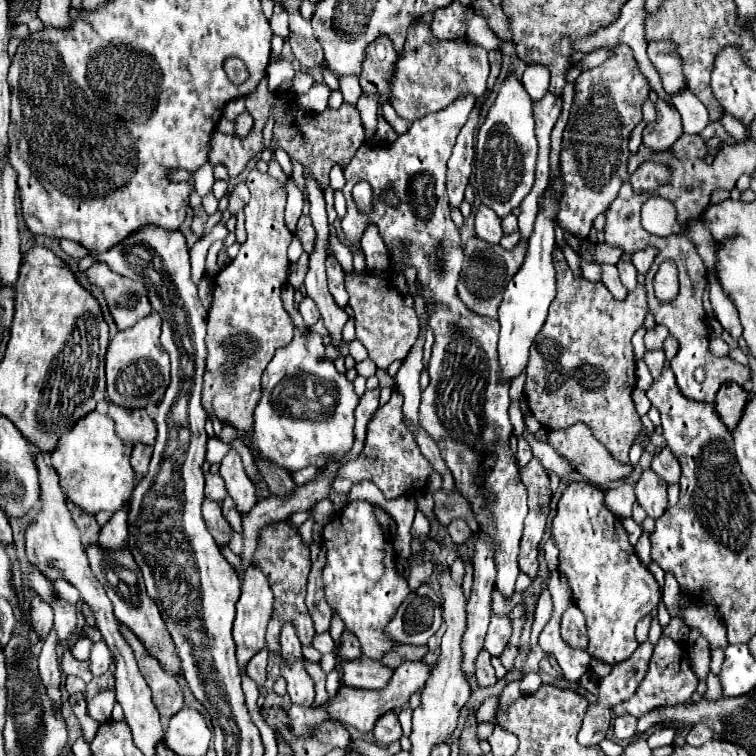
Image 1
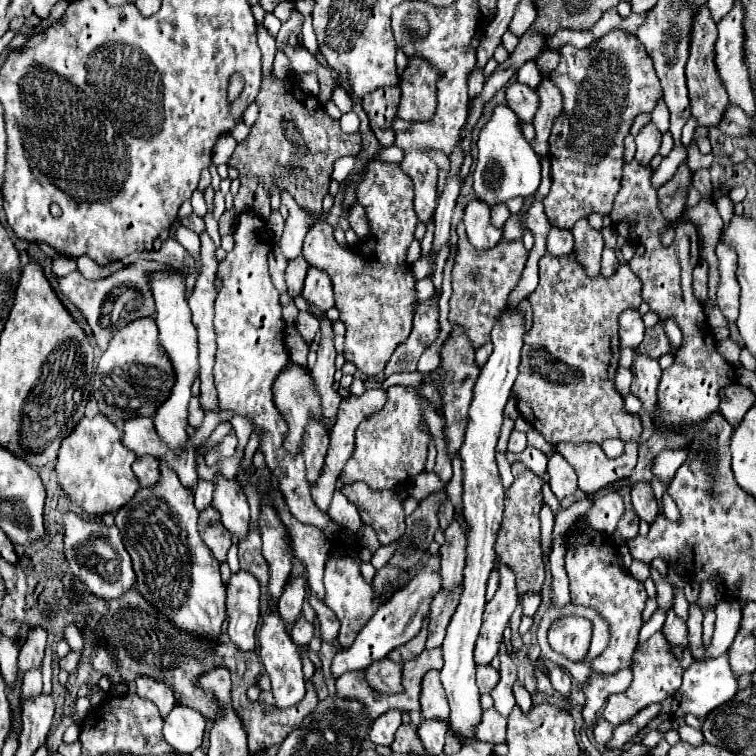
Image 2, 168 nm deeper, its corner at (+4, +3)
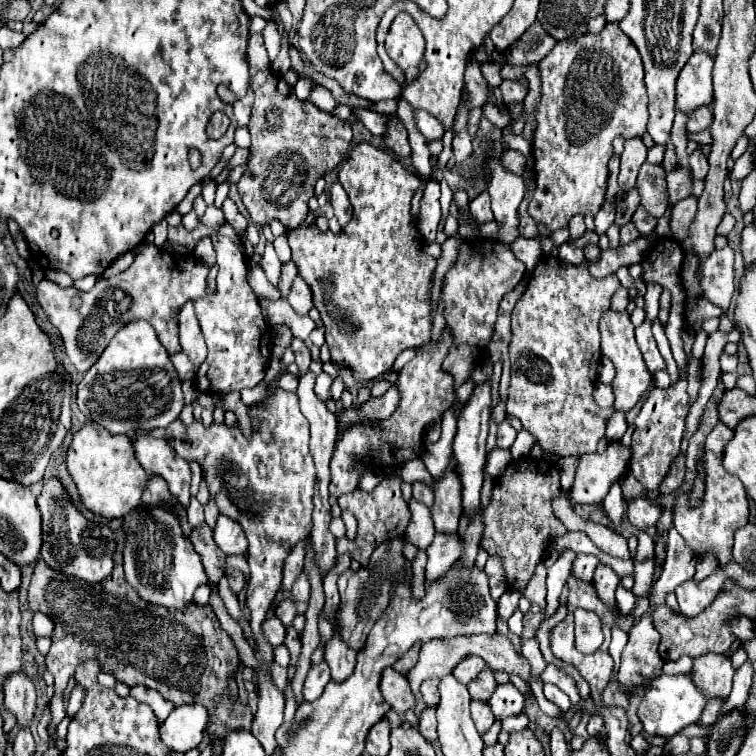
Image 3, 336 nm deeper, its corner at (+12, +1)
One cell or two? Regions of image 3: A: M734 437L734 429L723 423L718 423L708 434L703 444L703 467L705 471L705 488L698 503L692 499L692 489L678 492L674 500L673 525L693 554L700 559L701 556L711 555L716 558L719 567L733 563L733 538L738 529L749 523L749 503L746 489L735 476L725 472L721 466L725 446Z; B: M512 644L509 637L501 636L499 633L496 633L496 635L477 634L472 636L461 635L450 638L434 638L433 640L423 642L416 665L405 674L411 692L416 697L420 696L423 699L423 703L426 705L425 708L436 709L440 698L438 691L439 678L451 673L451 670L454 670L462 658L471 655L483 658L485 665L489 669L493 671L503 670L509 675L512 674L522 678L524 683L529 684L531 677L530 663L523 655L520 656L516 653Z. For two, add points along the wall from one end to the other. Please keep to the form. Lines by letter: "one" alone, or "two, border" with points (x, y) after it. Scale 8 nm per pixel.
A: one
B: two, border (437, 680), (435, 678), (427, 678), (419, 686), (418, 692), (420, 695)

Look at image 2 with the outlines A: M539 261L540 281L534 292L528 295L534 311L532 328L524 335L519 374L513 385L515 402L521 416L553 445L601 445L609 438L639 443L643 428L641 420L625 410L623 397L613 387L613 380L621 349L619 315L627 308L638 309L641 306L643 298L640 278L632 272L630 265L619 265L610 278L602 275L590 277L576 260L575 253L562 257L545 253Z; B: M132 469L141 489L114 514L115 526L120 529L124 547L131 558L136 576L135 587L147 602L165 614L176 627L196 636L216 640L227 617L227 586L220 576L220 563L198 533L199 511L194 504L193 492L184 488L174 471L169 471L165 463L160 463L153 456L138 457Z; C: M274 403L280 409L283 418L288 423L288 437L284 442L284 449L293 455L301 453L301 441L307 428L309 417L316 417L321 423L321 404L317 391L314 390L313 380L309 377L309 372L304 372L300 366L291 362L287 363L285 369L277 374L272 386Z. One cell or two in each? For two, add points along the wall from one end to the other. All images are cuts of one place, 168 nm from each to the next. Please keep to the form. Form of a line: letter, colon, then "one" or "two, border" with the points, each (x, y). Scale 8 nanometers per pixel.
A: one
B: two, border (161, 463), (158, 482), (152, 487), (145, 486), (141, 488)
C: one

